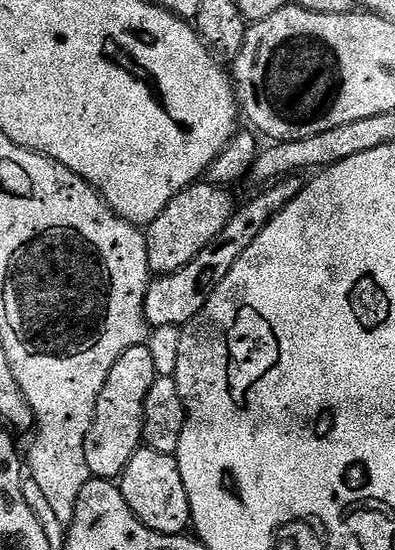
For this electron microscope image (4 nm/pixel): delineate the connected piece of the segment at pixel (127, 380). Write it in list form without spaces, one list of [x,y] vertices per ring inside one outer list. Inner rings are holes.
[[[147,344],[130,347],[130,351],[110,367],[110,375],[98,395],[94,423],[86,435],[86,467],[92,477],[119,478],[136,450],[141,448],[146,391],[150,391],[156,378],[154,359]]]

